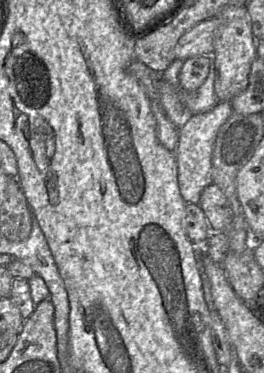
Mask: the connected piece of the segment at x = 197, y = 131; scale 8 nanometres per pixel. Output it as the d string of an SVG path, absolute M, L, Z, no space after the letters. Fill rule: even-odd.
M219 102L211 110L193 115L179 129L179 141L175 150L180 194L186 203L197 204L204 188L213 183L211 157L220 127L233 113L230 102Z

